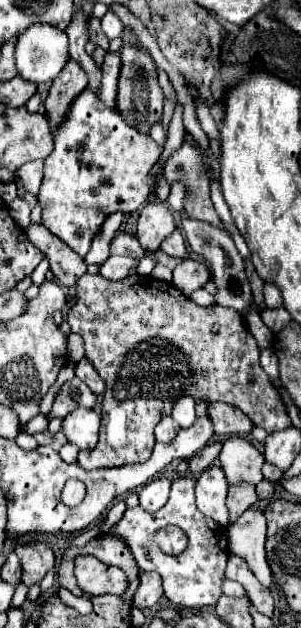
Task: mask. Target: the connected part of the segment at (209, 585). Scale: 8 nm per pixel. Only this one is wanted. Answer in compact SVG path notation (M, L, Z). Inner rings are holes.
M192 476L176 478L172 482L170 498L168 502L154 514L144 512L142 506L126 508L122 520L114 524L104 536L122 536L126 544L130 544L130 552L138 564L140 572L158 572L162 576L164 584L164 596L176 604L186 608L210 608L218 602L222 594L222 580L228 560L228 540L226 540L226 528L220 524L214 524L212 520L206 520L196 508L194 500L194 486L196 480ZM166 526L178 526L188 536L188 546L178 556L164 554L154 544L154 534Z

